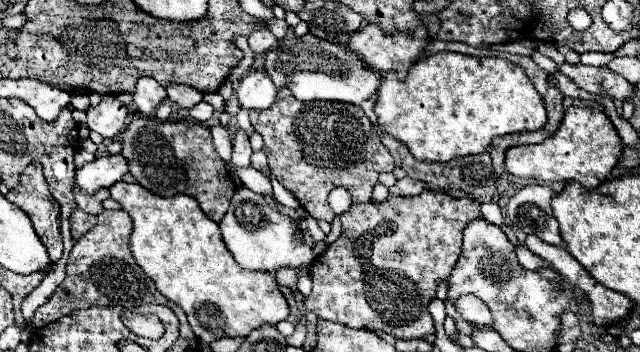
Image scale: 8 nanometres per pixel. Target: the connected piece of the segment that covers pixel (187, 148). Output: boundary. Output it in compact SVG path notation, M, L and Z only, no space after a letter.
M139 116L133 118L121 140L121 154L129 160L129 172L141 186L159 196L193 196L211 220L221 222L221 216L225 216L229 200L235 194L237 186L227 168L223 166L221 158L217 156L207 126L191 120L155 122L147 116Z

